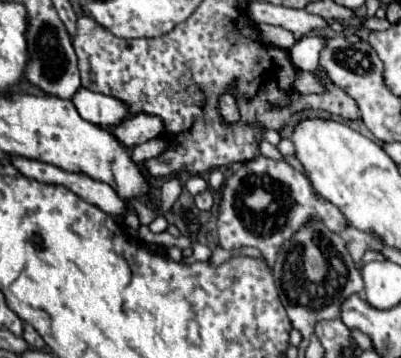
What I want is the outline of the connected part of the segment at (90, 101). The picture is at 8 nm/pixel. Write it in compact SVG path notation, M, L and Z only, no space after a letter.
M79 89L73 95L73 105L85 121L95 125L119 125L129 117L127 105L115 97L105 97L101 93L93 93L89 89Z

